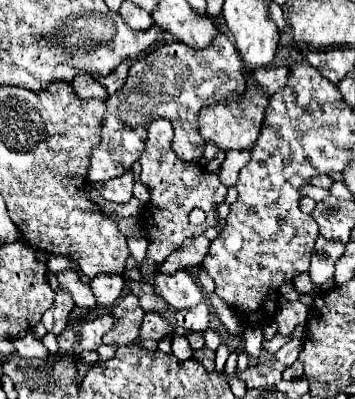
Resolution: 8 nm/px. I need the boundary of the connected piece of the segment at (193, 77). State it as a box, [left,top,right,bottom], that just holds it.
[87,32,245,182]

